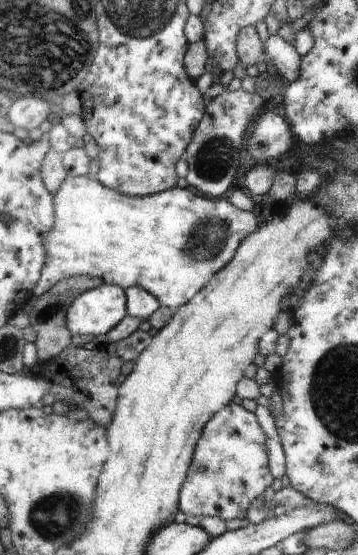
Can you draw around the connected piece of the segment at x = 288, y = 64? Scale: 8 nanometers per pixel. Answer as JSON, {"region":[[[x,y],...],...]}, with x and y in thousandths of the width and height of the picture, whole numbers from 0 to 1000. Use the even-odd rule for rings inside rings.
{"region":[[[754,65],[740,77],[743,101],[760,108],[779,137],[827,148],[841,128],[841,101],[832,99],[818,79],[779,65]]]}

